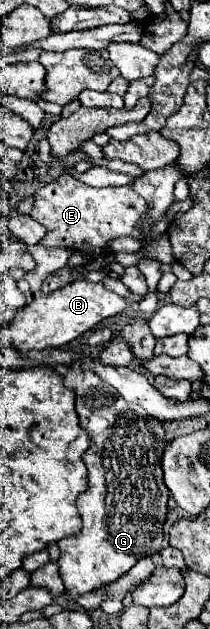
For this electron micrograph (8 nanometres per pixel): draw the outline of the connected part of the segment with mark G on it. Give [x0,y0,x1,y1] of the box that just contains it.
[58,361,170,601]

